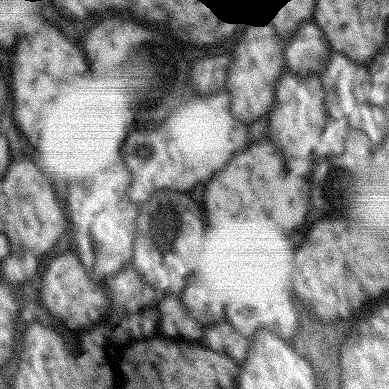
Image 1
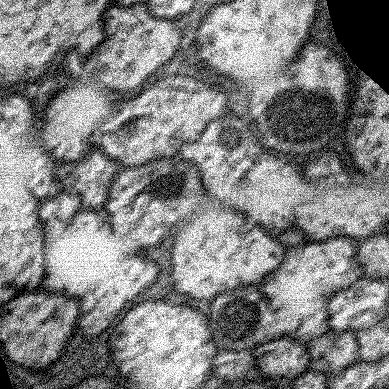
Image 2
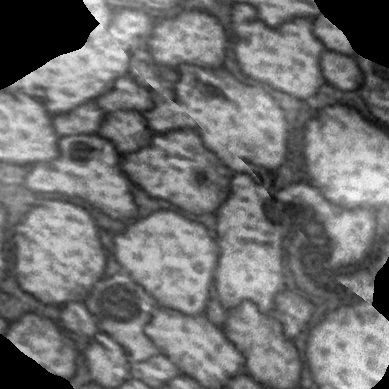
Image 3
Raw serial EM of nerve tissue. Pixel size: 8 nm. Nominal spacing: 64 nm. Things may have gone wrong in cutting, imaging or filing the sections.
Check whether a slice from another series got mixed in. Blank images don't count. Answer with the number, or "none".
none

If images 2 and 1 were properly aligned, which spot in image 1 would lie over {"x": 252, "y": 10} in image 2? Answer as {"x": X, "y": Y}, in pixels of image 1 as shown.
{"x": 31, "y": 85}

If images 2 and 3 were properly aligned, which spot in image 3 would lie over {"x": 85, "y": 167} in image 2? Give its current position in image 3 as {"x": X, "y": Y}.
{"x": 153, "y": 73}

